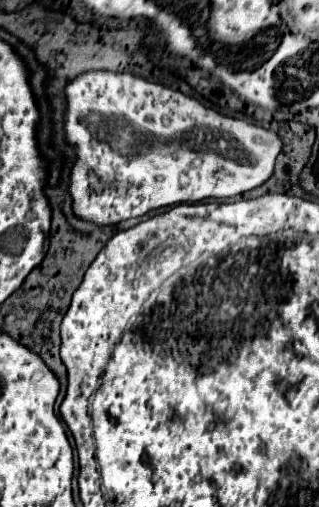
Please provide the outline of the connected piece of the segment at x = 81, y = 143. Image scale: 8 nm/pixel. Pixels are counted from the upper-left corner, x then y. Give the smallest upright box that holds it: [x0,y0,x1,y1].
[66,72,282,224]

